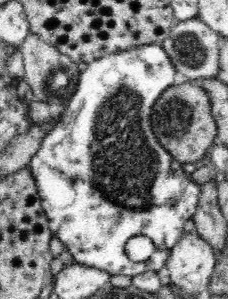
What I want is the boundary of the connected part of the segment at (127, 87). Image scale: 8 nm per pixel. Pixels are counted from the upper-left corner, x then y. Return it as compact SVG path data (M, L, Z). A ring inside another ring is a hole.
M160 44L136 45L87 63L86 69L80 71L78 84L76 84L76 90L74 90L74 96L72 96L70 102L65 105L62 120L58 122L58 126L54 126L54 130L50 130L50 132L44 136L44 140L42 140L38 152L36 152L34 158L30 161L29 168L36 181L36 188L46 218L48 219L51 236L56 236L56 238L59 238L64 243L64 247L74 255L74 260L76 262L102 269L111 275L124 274L124 276L133 277L137 274L146 272L146 270L158 271L165 266L170 250L172 250L174 244L176 244L179 238L184 234L185 231L182 228L184 222L193 218L199 197L199 185L193 183L190 180L190 175L183 172L183 164L174 160L164 148L160 146L158 139L154 136L149 121L154 101L156 101L160 94L169 86L174 84L174 73L174 65L170 62L168 55ZM138 235L147 236L152 240L155 246L155 252L144 262L134 262L130 260L124 251L128 239Z

